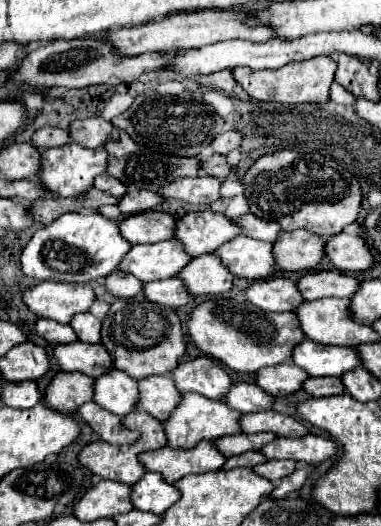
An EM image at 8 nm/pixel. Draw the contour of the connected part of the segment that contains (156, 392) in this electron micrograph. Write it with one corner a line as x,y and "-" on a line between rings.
171,374
161,376
149,376
139,382
139,404
137,410
149,412
157,420
167,420
169,412
177,408
177,402
181,402
181,392
177,390

